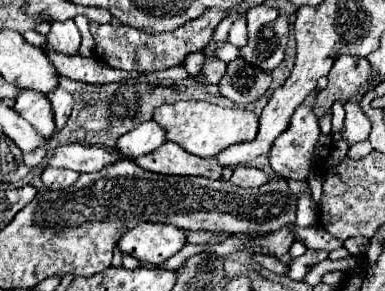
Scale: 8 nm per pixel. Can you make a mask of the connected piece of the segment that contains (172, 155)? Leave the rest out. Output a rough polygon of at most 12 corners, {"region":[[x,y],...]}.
{"region":[[164,142],[134,158],[158,174],[222,178],[216,158],[196,158]]}

